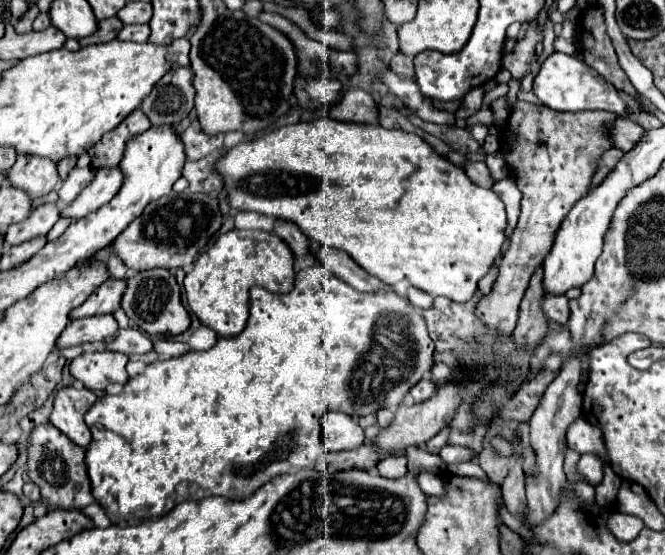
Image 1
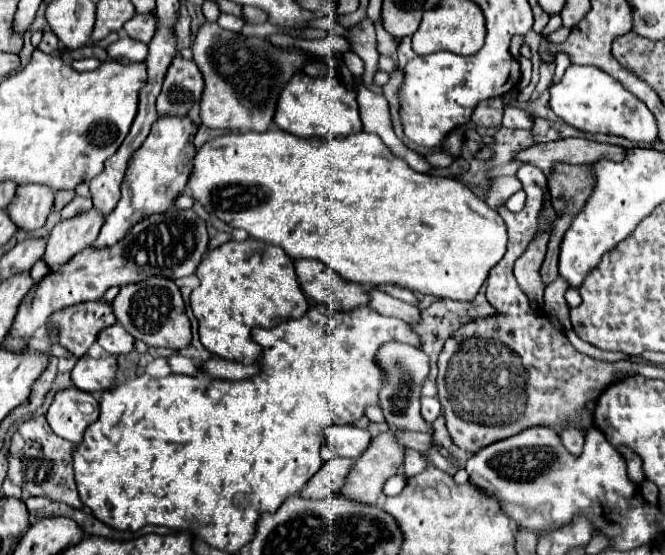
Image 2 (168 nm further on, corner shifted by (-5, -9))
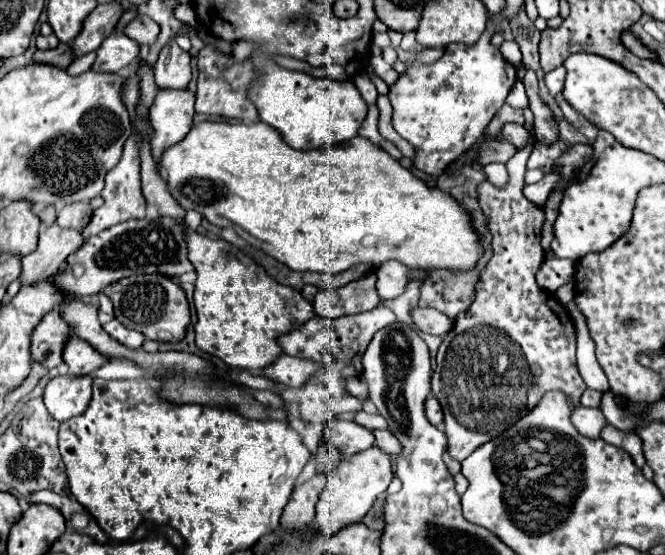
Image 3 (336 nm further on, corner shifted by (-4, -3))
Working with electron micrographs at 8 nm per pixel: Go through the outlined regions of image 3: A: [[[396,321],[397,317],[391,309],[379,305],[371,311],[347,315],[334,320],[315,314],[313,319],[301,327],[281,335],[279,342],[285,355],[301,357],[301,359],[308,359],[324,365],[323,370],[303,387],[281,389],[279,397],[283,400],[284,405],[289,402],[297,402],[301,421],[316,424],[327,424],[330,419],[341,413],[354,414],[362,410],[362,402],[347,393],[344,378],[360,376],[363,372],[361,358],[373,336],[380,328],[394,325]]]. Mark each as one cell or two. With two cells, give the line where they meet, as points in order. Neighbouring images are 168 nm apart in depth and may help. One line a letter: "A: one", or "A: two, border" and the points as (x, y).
A: one

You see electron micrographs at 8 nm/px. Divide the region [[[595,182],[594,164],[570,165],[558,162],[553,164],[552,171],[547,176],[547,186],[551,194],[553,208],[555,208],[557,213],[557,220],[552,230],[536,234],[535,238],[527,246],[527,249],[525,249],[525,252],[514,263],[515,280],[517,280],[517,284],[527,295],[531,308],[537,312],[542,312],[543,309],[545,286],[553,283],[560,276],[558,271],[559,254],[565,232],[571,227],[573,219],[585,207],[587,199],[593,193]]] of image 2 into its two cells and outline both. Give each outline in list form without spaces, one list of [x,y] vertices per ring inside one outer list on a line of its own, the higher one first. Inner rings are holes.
[[[558,162],[553,164],[552,171],[550,171],[550,174],[547,176],[547,186],[551,194],[553,208],[555,208],[555,212],[557,213],[557,220],[555,221],[552,230],[550,230],[550,239],[546,249],[545,258],[539,271],[542,282],[546,286],[553,283],[553,281],[560,276],[558,263],[563,237],[565,236],[565,232],[571,227],[573,219],[577,217],[581,209],[585,207],[587,199],[591,197],[595,182],[594,164],[570,165],[568,163]]]
[[[550,230],[536,234],[525,252],[514,263],[515,280],[527,295],[531,308],[537,312],[542,312],[544,304],[546,285],[543,284],[539,271],[545,258],[549,239]]]

